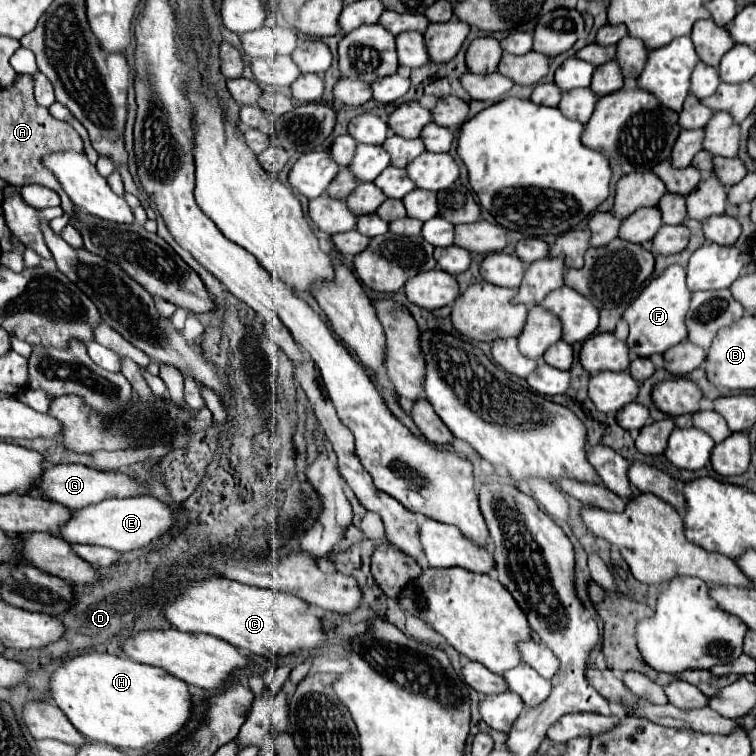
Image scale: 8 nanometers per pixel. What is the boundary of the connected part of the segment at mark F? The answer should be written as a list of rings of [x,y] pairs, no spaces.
[[[670,265],[660,277],[652,279],[648,287],[644,287],[642,295],[632,305],[628,305],[628,309],[622,315],[622,319],[630,327],[630,335],[626,339],[628,349],[634,355],[650,357],[654,353],[664,353],[676,343],[684,341],[688,335],[684,319],[690,305],[690,295],[692,293],[686,287],[686,267]]]

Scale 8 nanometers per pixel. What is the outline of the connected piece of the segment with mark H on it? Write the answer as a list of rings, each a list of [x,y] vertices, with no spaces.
[[[108,653],[66,659],[50,677],[50,693],[84,737],[118,749],[142,749],[162,743],[184,729],[194,711],[188,683],[164,669]]]

